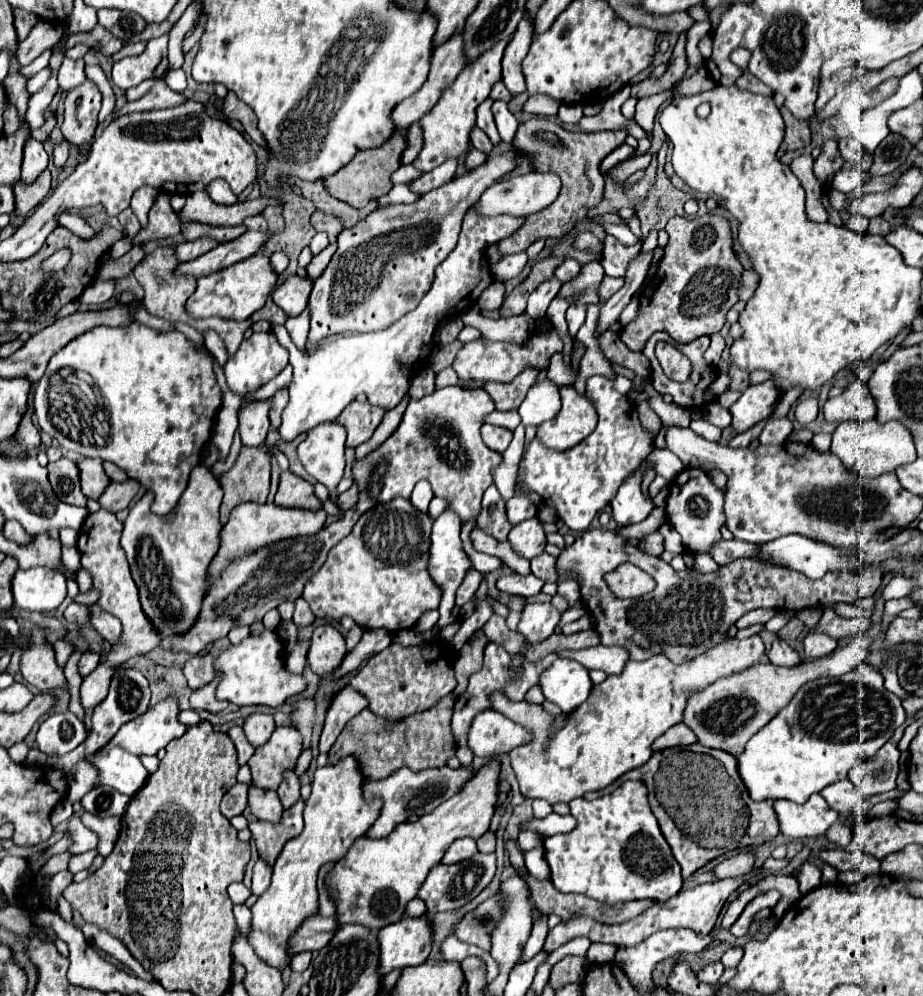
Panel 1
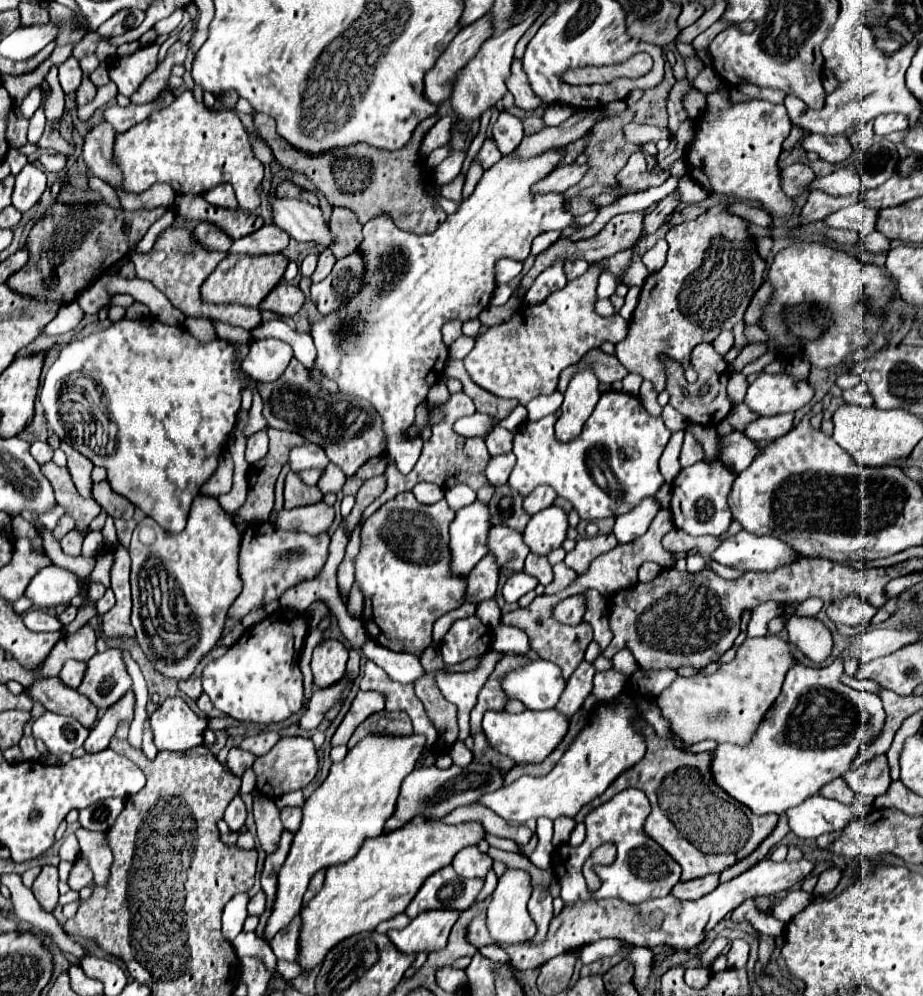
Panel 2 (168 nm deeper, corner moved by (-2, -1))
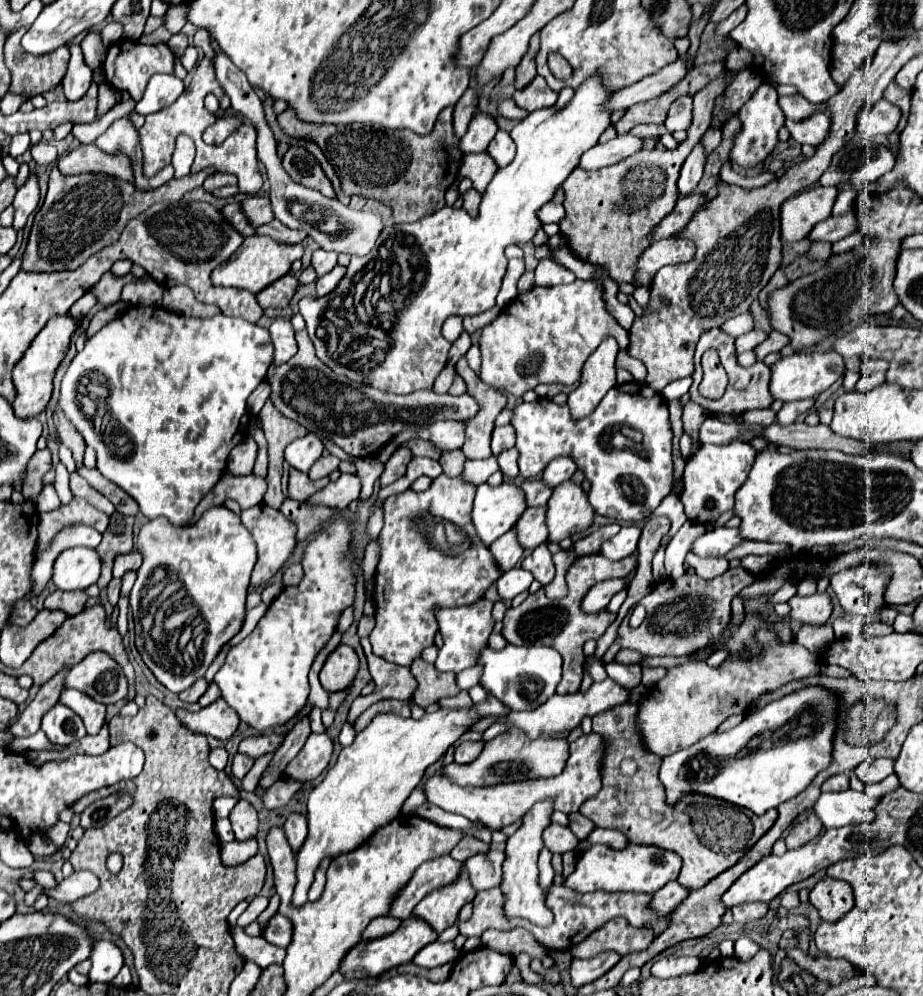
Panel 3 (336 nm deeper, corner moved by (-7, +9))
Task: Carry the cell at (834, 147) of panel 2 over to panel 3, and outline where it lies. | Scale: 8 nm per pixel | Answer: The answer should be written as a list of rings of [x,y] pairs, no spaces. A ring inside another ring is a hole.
[[[817,113],[817,115],[811,115],[809,119],[801,121],[801,123],[795,123],[795,121],[785,121],[787,129],[791,131],[791,137],[797,141],[797,143],[809,143],[809,145],[821,145],[825,141],[825,137],[829,135],[831,131],[831,117],[825,115],[825,113]]]

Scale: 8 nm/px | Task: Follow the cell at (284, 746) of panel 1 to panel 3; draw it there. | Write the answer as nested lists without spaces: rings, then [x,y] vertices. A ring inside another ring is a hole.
[[[311,733],[303,745],[303,749],[293,757],[283,775],[295,781],[311,781],[323,773],[323,769],[329,765],[333,753],[333,743],[327,733]]]

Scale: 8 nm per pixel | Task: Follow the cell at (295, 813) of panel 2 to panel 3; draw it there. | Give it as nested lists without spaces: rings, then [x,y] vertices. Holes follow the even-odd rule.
[[[291,813],[287,817],[285,825],[283,825],[283,831],[285,831],[287,839],[289,839],[289,845],[297,853],[299,851],[297,847],[301,847],[305,837],[307,837],[307,819],[305,819],[305,815],[303,813]]]

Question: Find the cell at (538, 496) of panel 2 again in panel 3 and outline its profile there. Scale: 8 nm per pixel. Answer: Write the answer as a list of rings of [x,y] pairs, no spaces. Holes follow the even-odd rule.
[[[557,457],[557,459],[553,459],[553,461],[545,467],[541,479],[543,479],[543,483],[545,483],[547,487],[555,489],[555,487],[561,485],[563,481],[571,479],[571,475],[575,473],[575,469],[577,469],[577,467],[575,467],[575,463],[573,463],[569,457]]]

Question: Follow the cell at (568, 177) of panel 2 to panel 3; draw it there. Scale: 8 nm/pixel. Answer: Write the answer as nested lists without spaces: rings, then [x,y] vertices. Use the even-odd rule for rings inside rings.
[[[619,135],[605,145],[595,145],[589,151],[585,151],[579,159],[581,169],[601,169],[619,163],[621,159],[637,153],[641,149],[641,139],[633,135]]]

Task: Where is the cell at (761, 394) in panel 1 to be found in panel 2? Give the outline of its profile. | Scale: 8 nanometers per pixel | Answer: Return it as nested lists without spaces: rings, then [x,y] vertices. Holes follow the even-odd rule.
[[[760,373],[748,387],[744,403],[758,415],[780,415],[808,405],[814,393],[814,387],[806,379],[802,381],[788,373]]]

